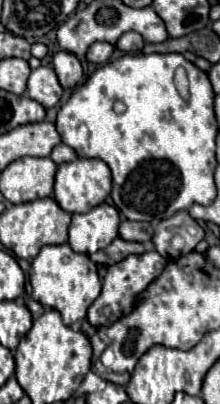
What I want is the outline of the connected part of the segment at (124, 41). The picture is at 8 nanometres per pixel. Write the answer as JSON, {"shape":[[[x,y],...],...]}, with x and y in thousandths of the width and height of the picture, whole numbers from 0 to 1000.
{"shape":[[[595,77],[595,82],[559,82],[523,111],[532,111],[532,121],[550,121],[568,131],[632,131],[650,121],[659,101],[650,101],[650,92],[632,82]]]}

